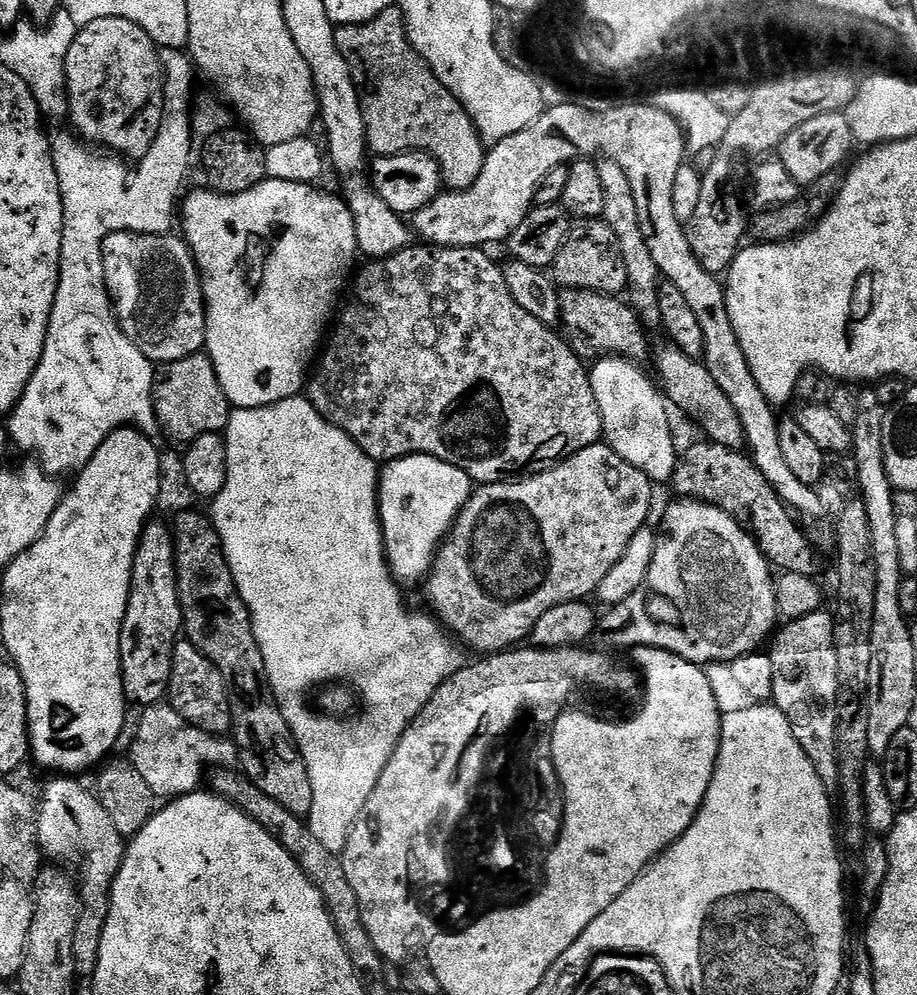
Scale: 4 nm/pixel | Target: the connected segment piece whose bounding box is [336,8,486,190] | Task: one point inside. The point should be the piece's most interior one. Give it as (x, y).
(405, 108)

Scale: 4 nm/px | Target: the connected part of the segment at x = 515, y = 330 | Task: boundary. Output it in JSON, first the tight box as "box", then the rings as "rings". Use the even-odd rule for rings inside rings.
{"box":[306,246,604,485],"rings":[[[409,246],[393,256],[372,260],[355,273],[356,296],[349,298],[348,305],[347,300],[343,305],[344,313],[342,308],[340,321],[339,316],[335,321],[336,329],[335,324],[331,329],[328,349],[326,344],[306,384],[306,399],[315,406],[318,414],[350,434],[350,438],[354,438],[354,442],[358,442],[358,446],[362,446],[362,450],[374,461],[391,462],[403,456],[433,456],[450,466],[458,466],[458,470],[465,472],[477,485],[502,484],[534,476],[559,464],[561,460],[569,460],[578,454],[578,450],[586,450],[586,446],[601,443],[604,427],[585,361],[576,355],[559,331],[538,322],[534,314],[526,314],[526,310],[522,310],[522,306],[510,298],[503,267],[499,263],[496,265],[484,248],[416,247]]]}

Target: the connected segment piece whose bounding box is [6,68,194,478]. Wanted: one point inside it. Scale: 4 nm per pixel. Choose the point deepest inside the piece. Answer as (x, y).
(91, 380)

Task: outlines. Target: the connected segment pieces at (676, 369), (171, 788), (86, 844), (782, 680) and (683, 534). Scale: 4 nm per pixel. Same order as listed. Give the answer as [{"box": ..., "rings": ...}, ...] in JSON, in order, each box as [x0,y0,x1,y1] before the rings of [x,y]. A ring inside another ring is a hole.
[{"box":[656,346,745,450],"rings":[[[667,346],[656,356],[656,372],[659,387],[665,397],[670,401],[673,409],[681,408],[713,444],[721,444],[727,448],[737,450],[745,447],[742,422],[738,418],[738,412],[734,406],[730,406],[730,398],[718,390],[718,382],[710,378],[710,370],[700,360],[687,357],[682,350],[675,346]],[[660,375],[660,380],[659,376]]]},{"box":[130,704,239,800],"rings":[[[168,704],[152,705],[141,713],[130,759],[138,774],[155,797],[162,800],[175,799],[195,791],[206,766],[209,768],[232,768],[239,763],[235,741],[227,737],[211,735],[186,722]]]},{"box":[34,774,125,978],"rings":[[[60,774],[45,786],[40,792],[40,805],[34,808],[34,835],[40,851],[49,861],[64,862],[60,860],[80,859],[80,876],[78,875],[78,891],[80,894],[80,917],[78,926],[74,926],[72,939],[72,953],[76,975],[80,978],[91,978],[98,966],[98,950],[102,942],[102,930],[108,917],[108,896],[112,892],[112,883],[124,861],[125,837],[118,834],[114,822],[110,822],[110,814],[100,804],[99,799],[91,791],[88,792],[79,784],[79,779],[69,778]]]},{"box":[770,610,838,790],"rings":[[[821,610],[787,621],[771,641],[770,655],[774,662],[772,700],[786,714],[798,746],[814,762],[818,778],[828,790],[836,788],[838,764],[834,754],[834,726],[838,698],[838,654],[834,654],[834,616]]]},{"box":[591,498,778,666],"rings":[[[680,498],[675,502],[677,504],[670,505],[665,510],[664,517],[660,520],[654,558],[650,562],[650,570],[646,574],[644,584],[638,586],[638,590],[634,590],[634,594],[630,594],[630,598],[626,598],[620,604],[611,605],[605,611],[608,613],[605,616],[603,613],[597,619],[596,628],[592,632],[591,643],[600,650],[616,650],[612,648],[625,648],[625,650],[634,648],[661,648],[670,654],[680,656],[684,660],[689,660],[691,664],[701,666],[726,664],[738,659],[739,656],[746,655],[748,652],[757,651],[763,645],[760,643],[764,639],[767,641],[773,635],[774,629],[777,627],[776,620],[778,621],[774,572],[769,565],[768,559],[760,551],[760,546],[750,535],[749,529],[741,521],[737,520],[736,517],[726,514],[722,509],[716,508],[712,504],[705,504],[703,500],[685,500]]]}]

